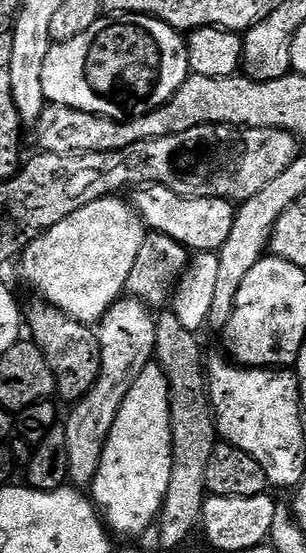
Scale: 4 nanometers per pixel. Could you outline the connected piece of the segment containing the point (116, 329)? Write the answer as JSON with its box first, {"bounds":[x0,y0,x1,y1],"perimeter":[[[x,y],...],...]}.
{"bounds":[63,297,157,489],"perimeter":[[[135,297],[116,300],[100,320],[96,332],[100,343],[98,381],[90,389],[90,393],[69,410],[72,412],[63,424],[68,450],[68,477],[80,489],[87,488],[98,473],[102,449],[114,425],[114,417],[118,417],[118,409],[122,409],[122,401],[126,401],[130,385],[134,385],[142,369],[153,362],[157,345],[155,316],[147,304]]]}

